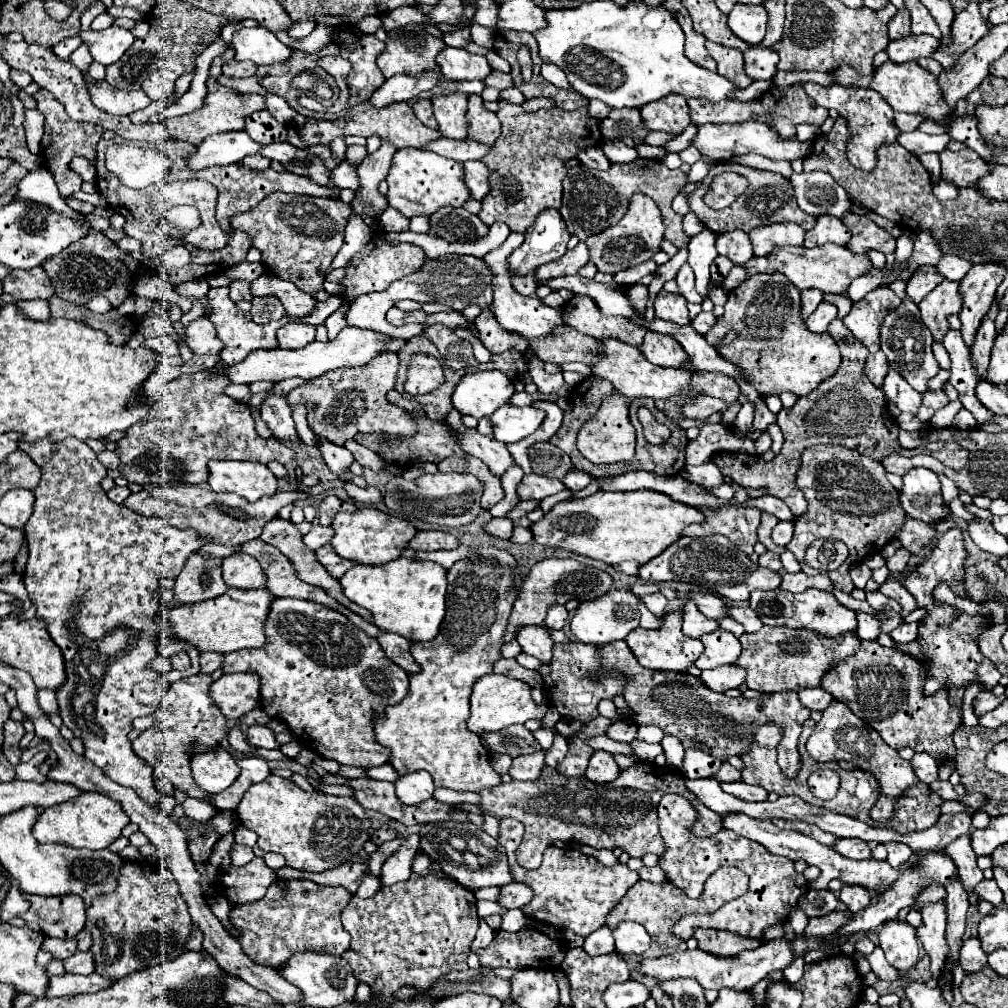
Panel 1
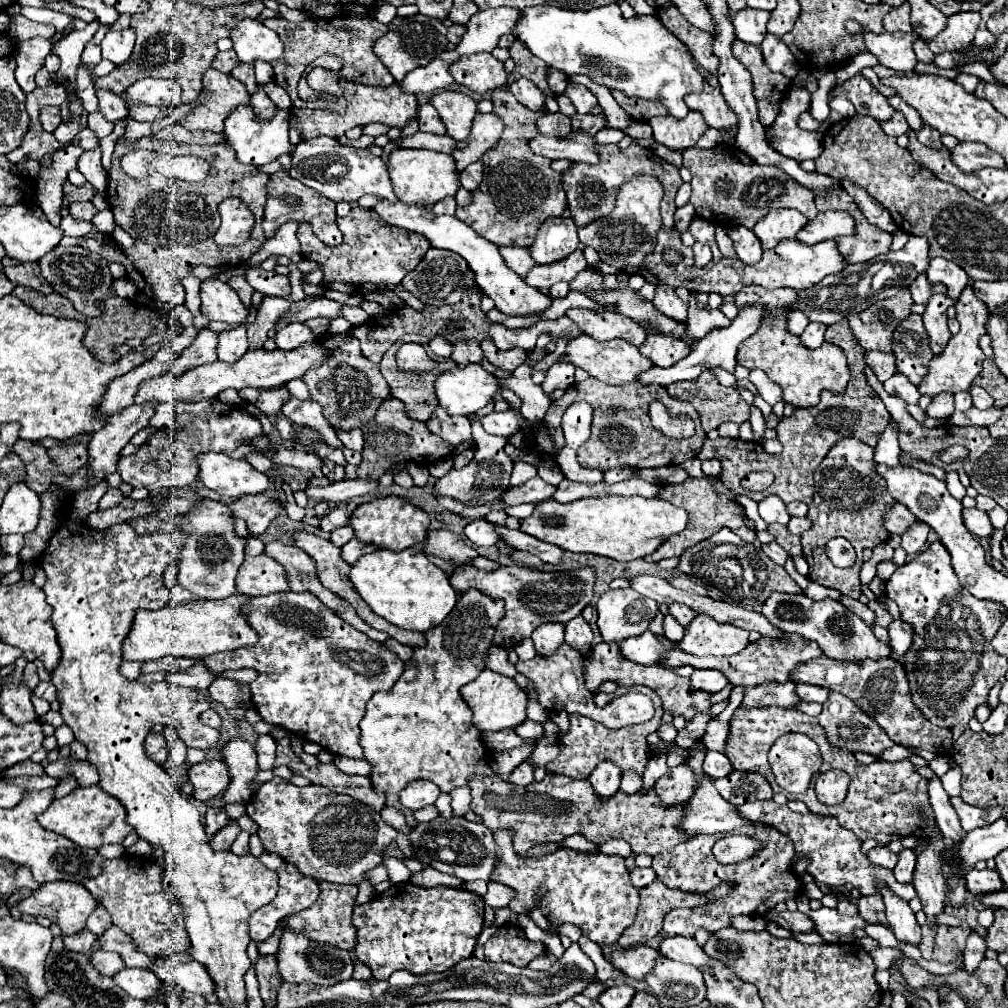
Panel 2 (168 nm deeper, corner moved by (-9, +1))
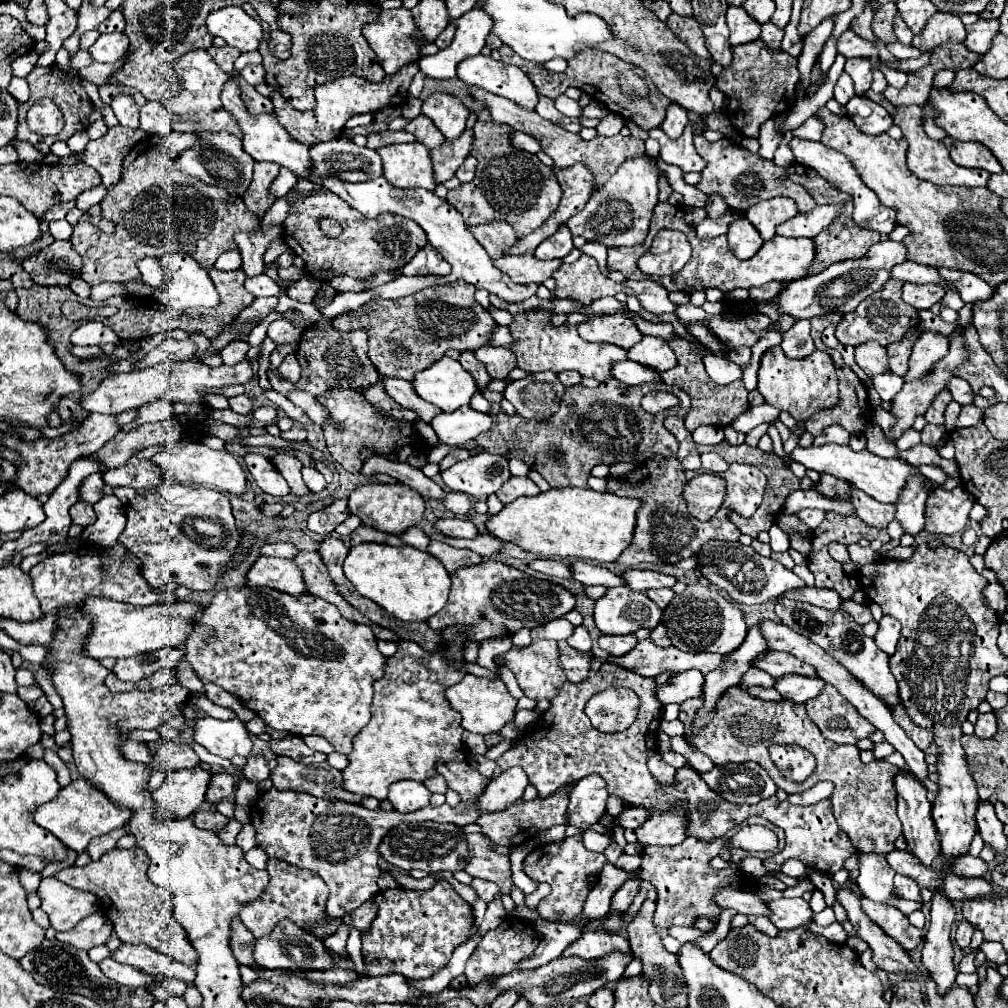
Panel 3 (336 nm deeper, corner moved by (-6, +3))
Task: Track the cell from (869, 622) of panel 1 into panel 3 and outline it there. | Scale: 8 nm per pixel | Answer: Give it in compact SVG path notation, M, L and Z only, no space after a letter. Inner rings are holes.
M803 587L797 591L789 591L789 599L797 599L797 601L807 601L811 605L817 607L825 607L825 609L841 609L843 607L843 599L837 595L837 591L833 589L817 589L817 587Z

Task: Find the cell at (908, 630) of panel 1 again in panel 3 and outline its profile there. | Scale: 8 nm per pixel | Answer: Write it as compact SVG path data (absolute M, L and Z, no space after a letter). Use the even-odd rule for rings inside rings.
M885 615L879 621L879 631L875 635L875 643L881 651L885 651L887 655L895 653L897 641L899 641L899 631L901 631L901 623L889 615Z

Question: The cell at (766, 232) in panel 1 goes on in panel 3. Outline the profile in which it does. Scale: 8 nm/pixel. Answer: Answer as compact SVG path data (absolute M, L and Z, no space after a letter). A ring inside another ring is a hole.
M777 197L777 199L765 201L765 203L757 203L745 213L745 217L759 231L763 241L773 239L777 235L775 233L777 225L793 219L795 215L799 215L799 211L797 211L795 201L789 197Z

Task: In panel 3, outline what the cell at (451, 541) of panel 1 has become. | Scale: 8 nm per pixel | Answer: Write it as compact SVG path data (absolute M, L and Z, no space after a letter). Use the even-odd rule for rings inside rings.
M431 541L431 543L429 543L429 553L431 553L433 557L437 557L437 559L445 565L445 569L447 569L449 573L453 573L453 571L457 571L459 567L465 567L465 565L469 565L469 563L481 563L481 561L483 561L481 555L477 555L477 553L473 553L473 551L469 551L469 549L451 547L451 545L443 543L443 541Z

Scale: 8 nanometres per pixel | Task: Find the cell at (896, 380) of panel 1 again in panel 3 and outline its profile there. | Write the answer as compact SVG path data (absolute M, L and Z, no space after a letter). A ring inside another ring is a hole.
M891 371L873 377L873 385L875 385L875 389L877 389L877 393L879 393L879 397L881 397L883 401L891 401L891 399L901 391L903 383L905 383L905 381L903 381L899 375L891 373Z

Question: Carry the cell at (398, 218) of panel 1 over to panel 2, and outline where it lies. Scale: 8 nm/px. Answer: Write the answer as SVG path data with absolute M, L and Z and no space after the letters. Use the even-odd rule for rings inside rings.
M316 137L316 139L308 139L296 145L294 155L292 155L290 177L298 179L306 187L316 189L318 193L326 195L332 201L354 203L368 194L390 199L392 203L398 201L392 191L386 165L380 157L372 155L368 149L354 149L350 145L342 145L338 139L332 139L332 137Z

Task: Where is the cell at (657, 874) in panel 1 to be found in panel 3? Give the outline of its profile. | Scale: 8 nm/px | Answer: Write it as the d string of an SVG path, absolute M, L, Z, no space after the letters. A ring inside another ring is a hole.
M631 875L631 879L627 879L619 889L617 889L617 893L613 895L613 909L617 909L617 911L627 911L627 907L629 907L629 903L633 901L633 897L637 895L637 891L639 891L639 875Z

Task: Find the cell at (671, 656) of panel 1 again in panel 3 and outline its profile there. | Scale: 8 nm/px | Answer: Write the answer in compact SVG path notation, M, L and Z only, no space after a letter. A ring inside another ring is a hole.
M601 635L599 637L599 647L605 649L609 655L615 655L615 657L627 655L635 645L637 645L637 637L635 635L623 635L623 637Z

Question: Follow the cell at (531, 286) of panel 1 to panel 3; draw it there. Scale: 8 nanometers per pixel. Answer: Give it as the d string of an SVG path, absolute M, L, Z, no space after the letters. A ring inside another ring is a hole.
M497 221L497 223L481 225L481 227L469 227L469 231L485 247L485 251L491 255L491 259L499 259L499 257L507 255L507 251L517 245L517 235L509 227L509 223Z

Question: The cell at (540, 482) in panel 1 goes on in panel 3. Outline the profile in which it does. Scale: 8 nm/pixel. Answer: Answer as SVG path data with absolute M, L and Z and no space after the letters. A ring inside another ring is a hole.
M511 477L501 487L501 491L497 491L497 497L503 505L509 505L517 497L527 497L527 495L537 495L537 493L541 493L541 491L529 477Z

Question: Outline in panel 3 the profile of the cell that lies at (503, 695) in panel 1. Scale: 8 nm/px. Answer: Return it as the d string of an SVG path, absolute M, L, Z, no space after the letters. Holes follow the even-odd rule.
M467 673L463 677L463 681L453 685L453 687L449 687L445 695L447 695L451 707L461 713L463 729L467 729L471 733L481 733L481 735L495 733L495 731L503 729L503 725L513 721L515 711L517 711L517 699L511 697L511 693L507 691L505 683L501 679L475 677L471 673Z

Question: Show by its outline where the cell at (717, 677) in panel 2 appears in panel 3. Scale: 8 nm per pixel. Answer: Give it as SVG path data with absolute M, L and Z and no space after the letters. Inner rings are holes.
M683 671L677 673L669 683L665 683L661 689L657 689L657 699L663 705L669 703L683 703L693 697L703 695L703 685L705 685L705 675L701 671Z

